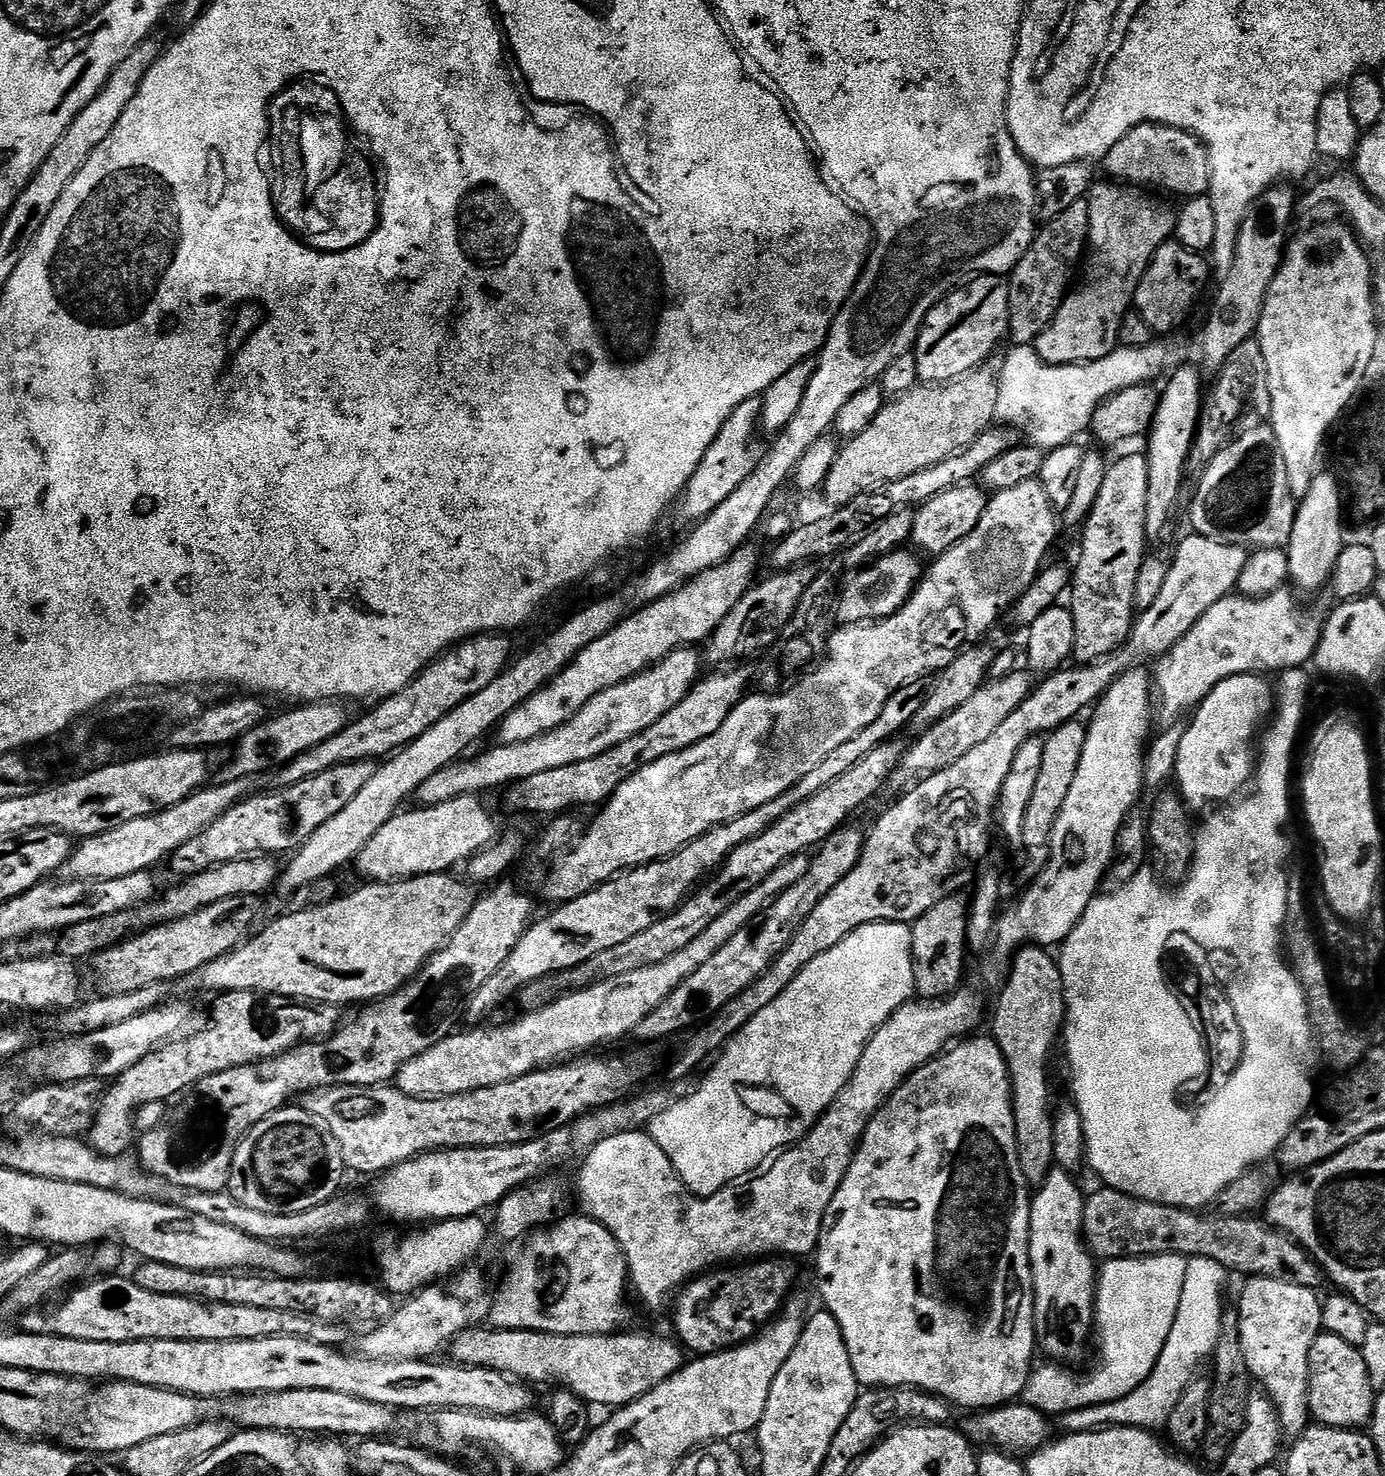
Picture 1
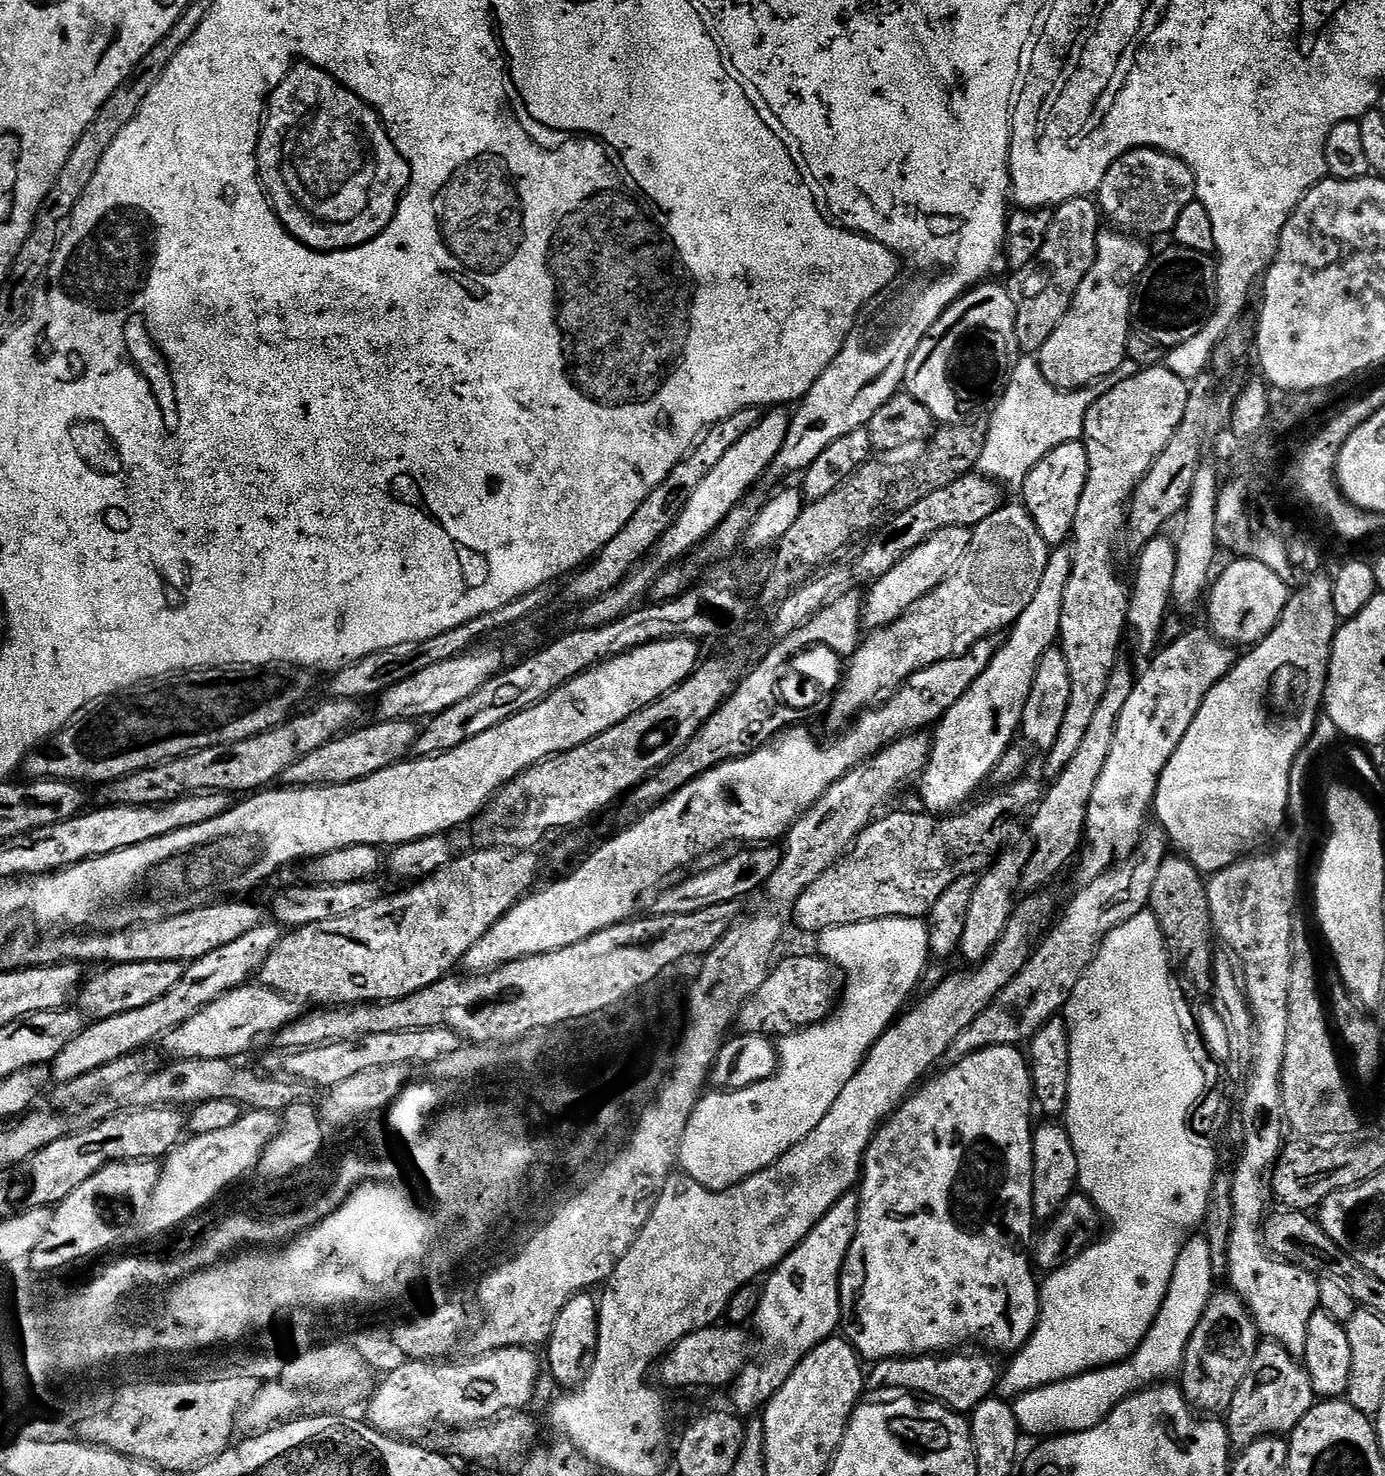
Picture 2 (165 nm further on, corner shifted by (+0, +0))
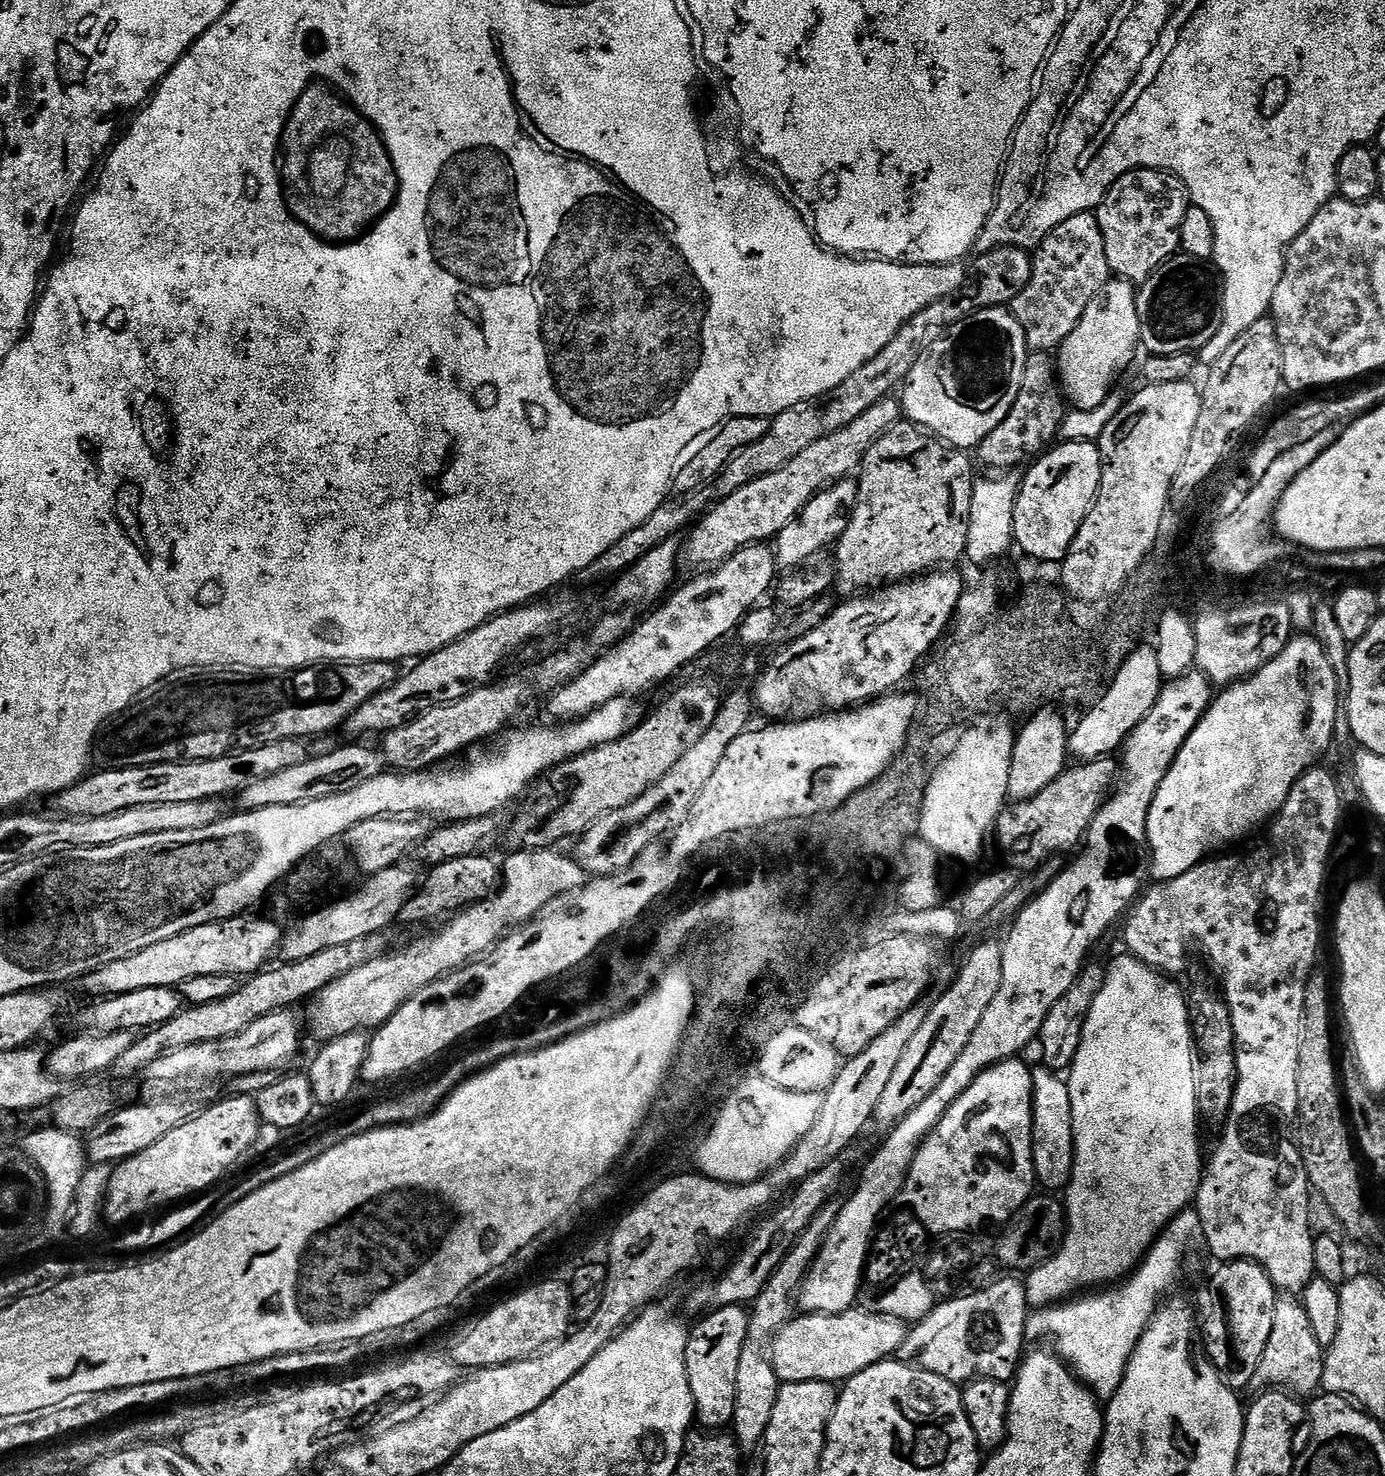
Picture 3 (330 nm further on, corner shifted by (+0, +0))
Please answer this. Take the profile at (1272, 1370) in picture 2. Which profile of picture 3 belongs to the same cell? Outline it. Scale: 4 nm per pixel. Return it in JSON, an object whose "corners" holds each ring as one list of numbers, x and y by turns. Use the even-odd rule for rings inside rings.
{"corners":[[1281,1295,1274,1306,1270,1342,1266,1342,1262,1362,1258,1362,1258,1370,1254,1370,1251,1387,1256,1390,1287,1390,1300,1398,1311,1397,1322,1385,1325,1351,1314,1338,1303,1303,1295,1295]]}

